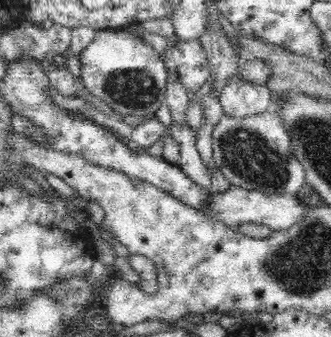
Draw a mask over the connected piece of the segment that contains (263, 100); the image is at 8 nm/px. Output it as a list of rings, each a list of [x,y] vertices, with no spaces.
[[[234,79],[222,89],[219,102],[224,115],[234,118],[245,118],[264,113],[272,108],[272,93],[264,85],[243,83]]]

